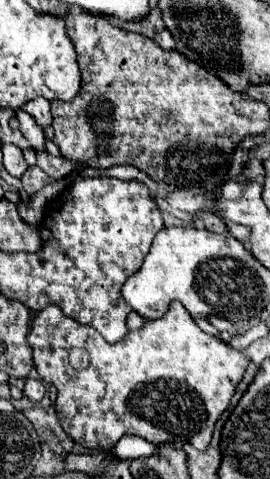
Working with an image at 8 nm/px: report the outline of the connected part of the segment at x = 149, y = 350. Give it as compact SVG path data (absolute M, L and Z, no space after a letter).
M172 302L162 318L146 320L140 330L128 332L124 340L116 344L108 344L94 328L76 324L76 320L64 316L58 304L50 304L36 316L28 344L32 346L34 366L40 378L58 390L56 414L62 430L86 450L110 450L124 434L136 434L154 444L164 444L168 440L190 442L194 436L194 448L206 450L214 422L226 410L248 366L242 352L202 332L178 302Z

